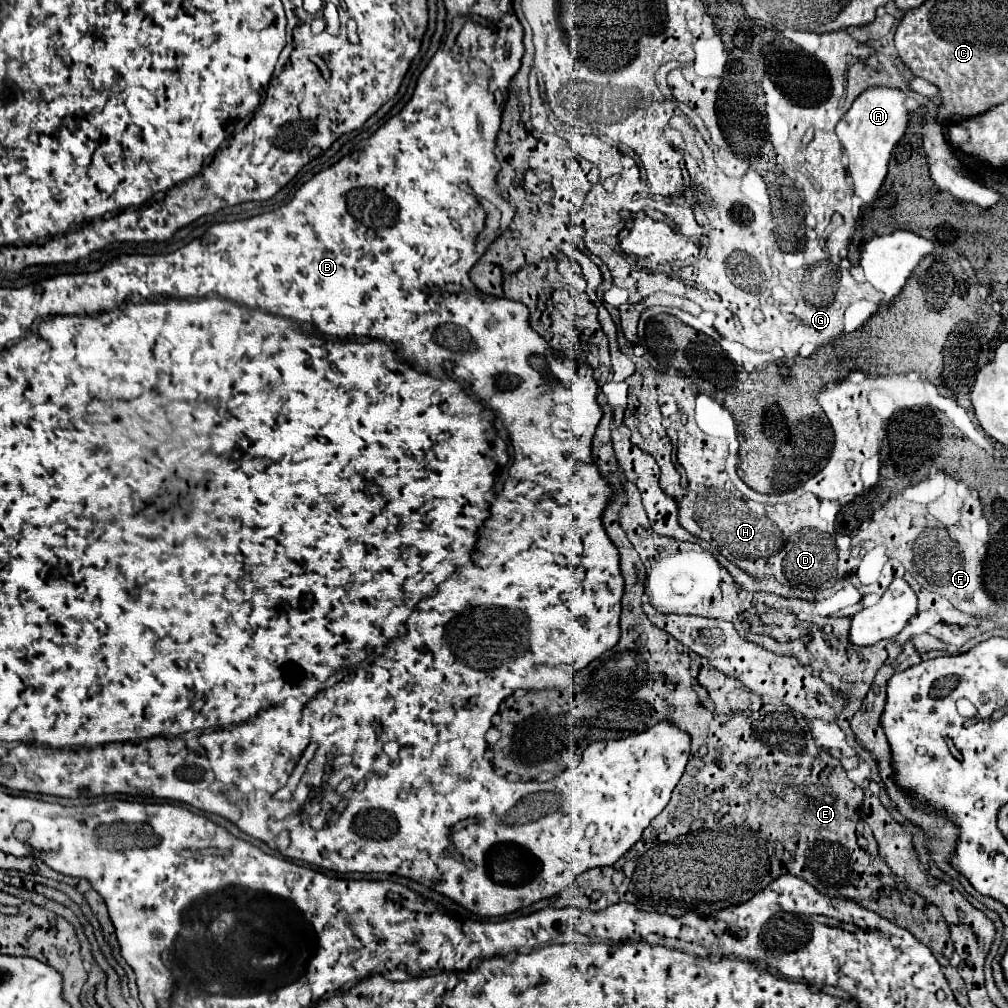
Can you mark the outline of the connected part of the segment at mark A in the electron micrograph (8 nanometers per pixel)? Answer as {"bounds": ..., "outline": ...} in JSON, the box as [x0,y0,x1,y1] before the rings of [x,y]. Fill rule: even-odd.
{"bounds":[837,87,909,203],"outline":[[[869,87],[851,105],[851,109],[837,123],[837,137],[849,155],[847,171],[853,177],[853,189],[863,199],[871,203],[887,175],[887,163],[891,151],[909,127],[909,109],[905,105],[907,95],[897,87]]]}

